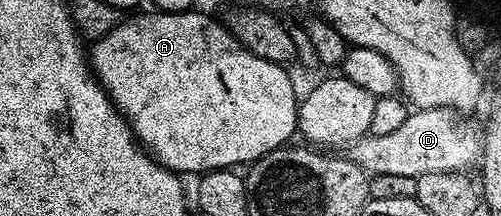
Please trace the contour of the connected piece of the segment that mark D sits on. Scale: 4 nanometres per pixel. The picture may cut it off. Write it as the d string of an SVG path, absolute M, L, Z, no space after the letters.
M417 109L396 131L387 135L368 135L348 146L347 156L369 175L407 175L422 177L435 171L465 173L481 160L482 134L461 125L451 109Z

